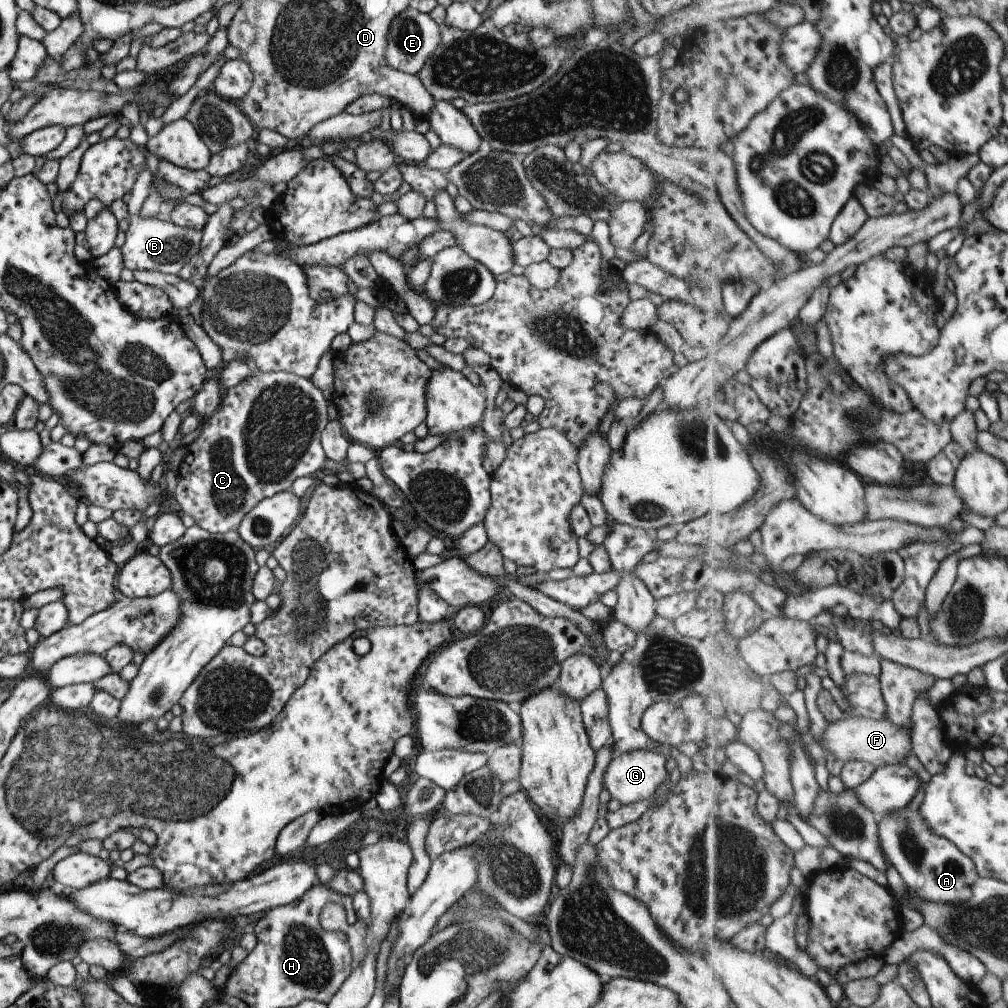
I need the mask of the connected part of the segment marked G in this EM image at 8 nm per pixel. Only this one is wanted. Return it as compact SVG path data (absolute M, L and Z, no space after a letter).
M632 750L626 754L620 754L614 757L614 760L608 764L606 774L604 774L604 788L610 792L610 796L614 800L619 800L620 804L634 804L640 800L650 798L658 786L662 786L662 782L666 780L666 764L667 757L661 752L654 750Z

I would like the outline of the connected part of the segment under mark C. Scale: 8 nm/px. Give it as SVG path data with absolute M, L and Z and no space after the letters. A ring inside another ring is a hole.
M252 366L252 376L248 376L246 380L240 380L240 384L236 384L236 386L223 389L222 393L222 402L220 402L218 410L202 426L200 436L185 446L186 454L182 458L180 468L178 469L177 483L172 497L178 511L190 514L192 518L195 518L195 524L209 533L226 533L237 530L244 516L250 512L251 508L254 508L255 504L282 491L290 491L294 480L300 478L300 476L310 477L320 475L323 471L325 459L327 458L321 443L321 434L322 430L329 423L327 415L328 402L324 398L322 390L312 382L311 378L304 378L298 376L296 373L286 371L262 372L260 368Z

